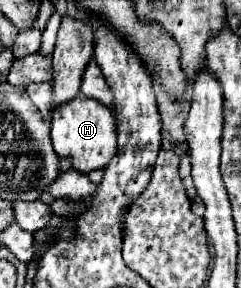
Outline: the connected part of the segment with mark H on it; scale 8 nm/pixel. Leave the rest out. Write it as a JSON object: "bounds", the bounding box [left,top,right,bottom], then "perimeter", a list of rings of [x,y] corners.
{"bounds":[50,96,118,174],"perimeter":[[[82,96],[52,112],[50,136],[56,154],[60,158],[70,158],[70,170],[76,170],[80,174],[90,174],[92,170],[104,170],[118,152],[116,120],[112,110],[102,106],[100,102],[86,100]]]}

